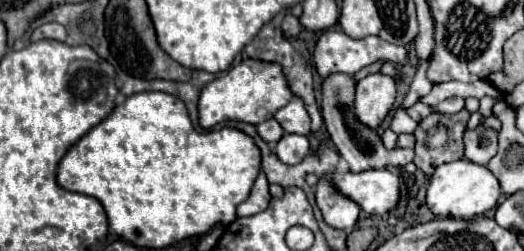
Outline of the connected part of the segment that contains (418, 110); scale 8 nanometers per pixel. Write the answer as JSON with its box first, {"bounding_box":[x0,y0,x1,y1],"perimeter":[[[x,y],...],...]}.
{"bounding_box":[405,98,433,122],"perimeter":[[[421,98],[413,104],[413,106],[409,106],[407,110],[405,110],[413,120],[417,120],[417,122],[421,122],[423,118],[427,118],[431,112],[433,112],[433,108],[429,106],[429,104],[425,104],[425,102],[421,102]]]}

